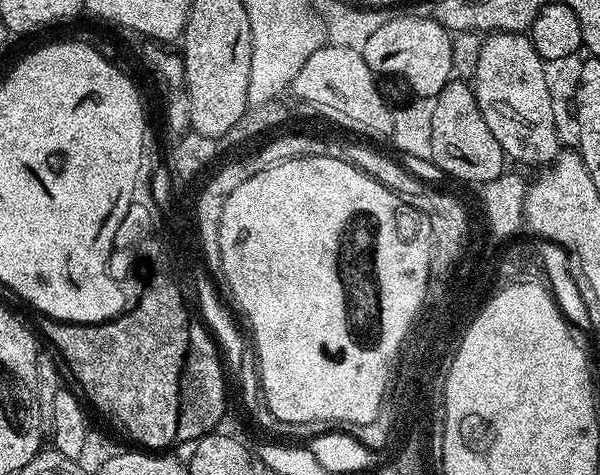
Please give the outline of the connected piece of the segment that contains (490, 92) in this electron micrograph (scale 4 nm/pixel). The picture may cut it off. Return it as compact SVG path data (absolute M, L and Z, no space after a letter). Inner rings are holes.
M492 32L484 38L473 76L478 108L506 158L525 167L545 167L561 153L557 116L551 110L544 60L525 33Z

